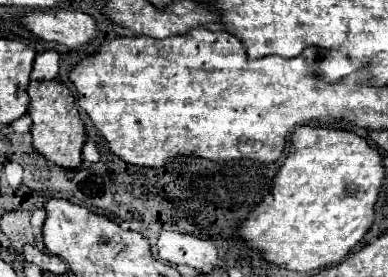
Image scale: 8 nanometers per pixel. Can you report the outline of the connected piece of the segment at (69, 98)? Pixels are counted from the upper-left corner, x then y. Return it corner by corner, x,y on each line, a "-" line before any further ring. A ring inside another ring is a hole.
50,80
50,82
30,82
28,96
30,96
28,114
32,116
34,122
30,130
34,138
34,150
66,170
78,168
82,164
82,146
86,142
86,132
72,92
64,84

